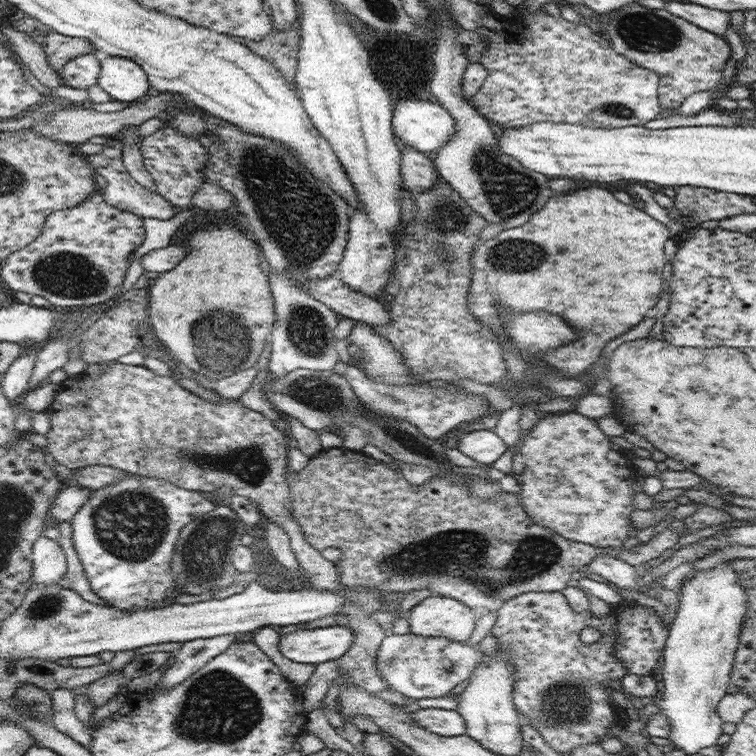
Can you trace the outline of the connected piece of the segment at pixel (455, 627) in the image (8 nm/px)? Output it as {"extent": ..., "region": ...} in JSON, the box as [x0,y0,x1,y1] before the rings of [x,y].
{"extent":[408,595,475,642],"region":[[[432,595],[415,604],[408,612],[412,633],[468,642],[475,629],[472,609],[455,598]]]}

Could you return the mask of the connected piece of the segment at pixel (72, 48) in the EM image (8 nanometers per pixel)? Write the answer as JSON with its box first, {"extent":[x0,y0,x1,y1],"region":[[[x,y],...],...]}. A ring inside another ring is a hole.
{"extent":[43,28,96,74],"region":[[[50,28],[45,30],[47,31],[46,42],[43,44],[45,54],[49,66],[58,74],[63,72],[70,59],[88,53],[96,53],[96,48],[90,44],[90,40],[64,36]]]}

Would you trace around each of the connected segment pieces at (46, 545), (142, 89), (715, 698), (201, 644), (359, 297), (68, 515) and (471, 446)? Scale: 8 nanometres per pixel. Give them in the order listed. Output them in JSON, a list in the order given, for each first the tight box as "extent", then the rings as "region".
[{"extent":[32,535,67,586],"region":[[[44,535],[36,539],[32,548],[32,586],[56,584],[67,572],[67,558],[59,541]]]},{"extent":[98,56,153,102],"region":[[[101,56],[98,85],[116,101],[132,102],[153,92],[144,70],[122,56]]]},{"extent":[650,560,748,755],"region":[[[732,560],[694,574],[679,593],[679,609],[663,650],[664,667],[658,696],[650,698],[670,722],[669,739],[686,755],[715,746],[723,720],[717,706],[732,689],[731,672],[740,640],[748,596],[738,584]]]},{"extent":[161,633,240,689],"region":[[[230,633],[183,642],[178,649],[178,655],[174,657],[174,664],[163,674],[161,688],[170,689],[183,683],[209,660],[239,642],[238,640],[240,640],[240,633]]]},{"extent":[305,274,392,327],"region":[[[334,274],[305,282],[305,292],[322,302],[341,318],[349,317],[372,327],[383,327],[392,321],[388,306],[345,284]]]},{"extent":[46,484,92,526],"region":[[[75,484],[66,486],[58,493],[54,503],[50,505],[46,525],[51,526],[60,522],[71,522],[74,514],[80,511],[82,504],[90,497],[90,493],[92,493],[92,490],[80,488]]]},{"extent":[458,430,507,467],"region":[[[474,430],[464,434],[458,450],[487,467],[492,466],[507,450],[506,443],[493,430]]]}]

